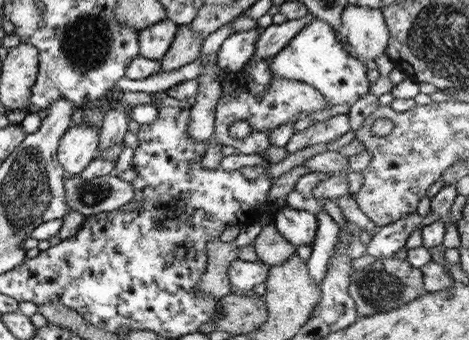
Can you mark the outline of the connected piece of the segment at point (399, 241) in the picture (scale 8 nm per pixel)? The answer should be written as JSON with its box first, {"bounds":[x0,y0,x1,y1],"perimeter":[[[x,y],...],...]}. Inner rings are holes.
{"bounds":[366,212,440,259],"perimeter":[[[415,212],[409,213],[405,219],[378,227],[369,243],[366,244],[366,254],[373,255],[377,259],[391,258],[396,251],[405,245],[405,240],[411,231],[440,220],[439,215],[432,212],[427,213],[425,217],[421,217]]]}

